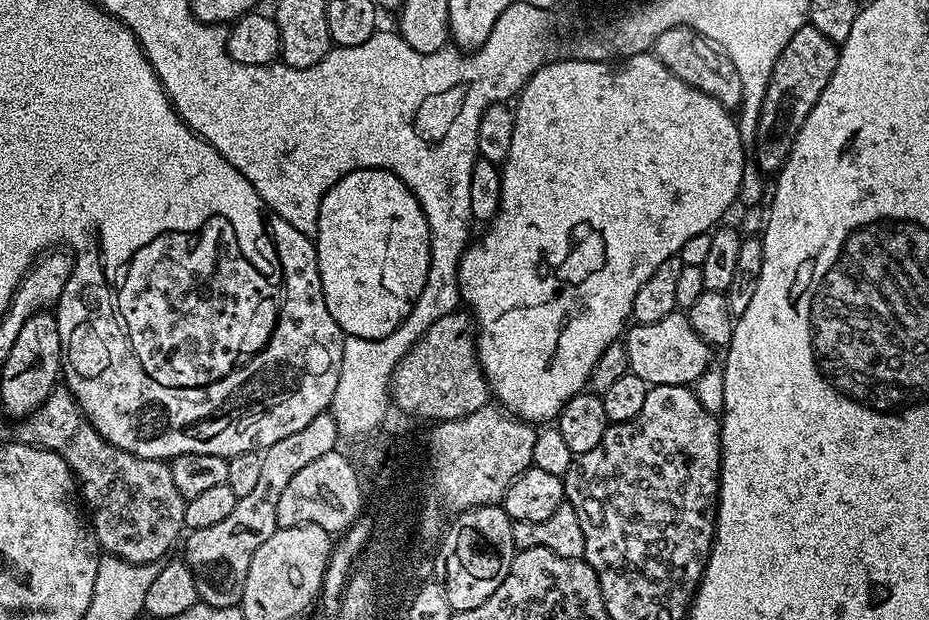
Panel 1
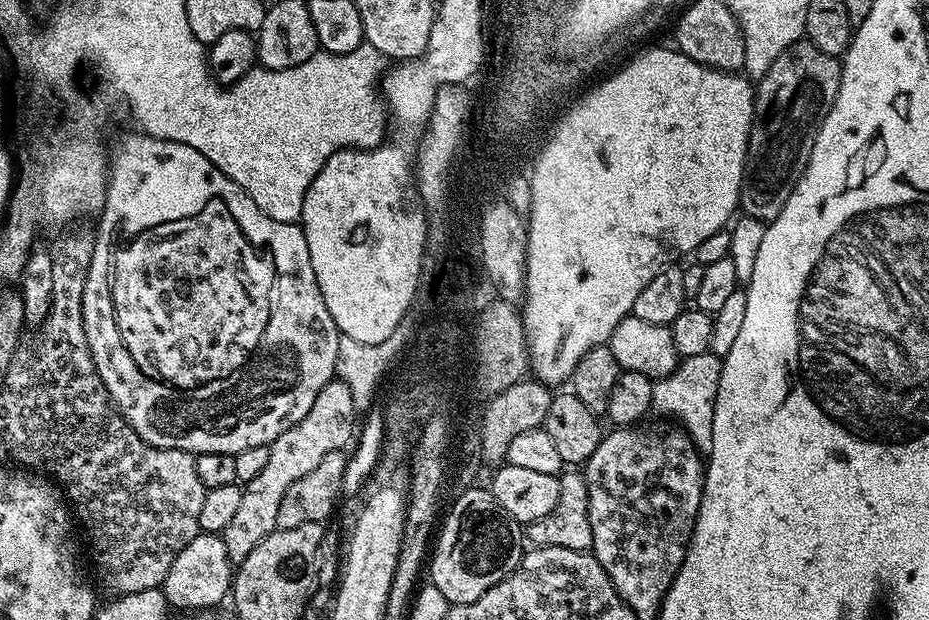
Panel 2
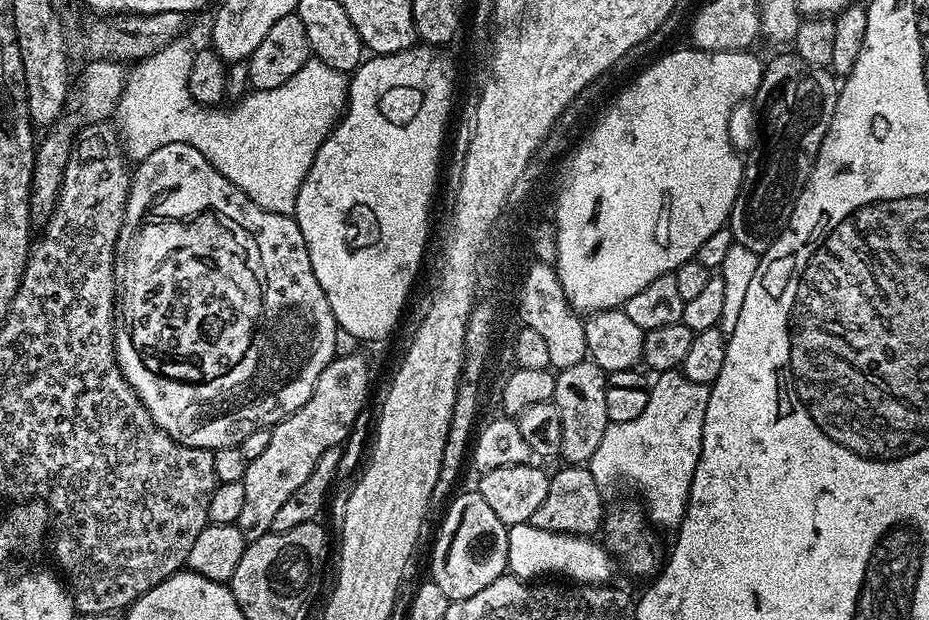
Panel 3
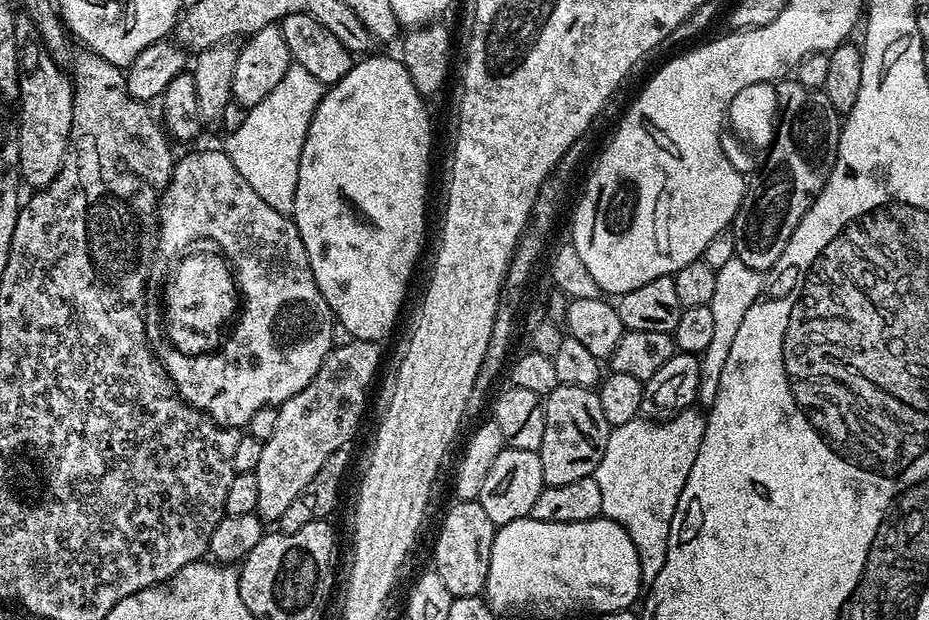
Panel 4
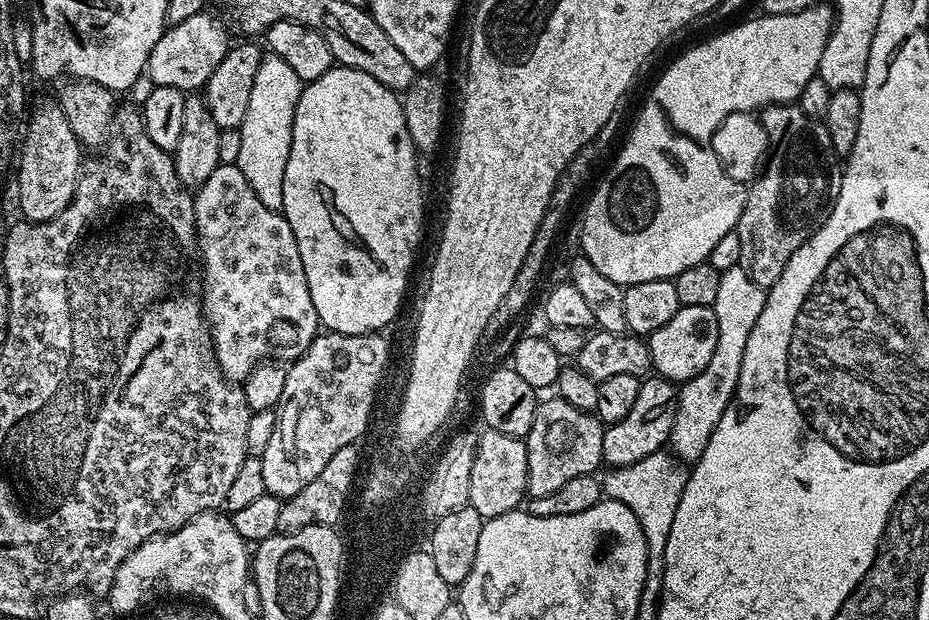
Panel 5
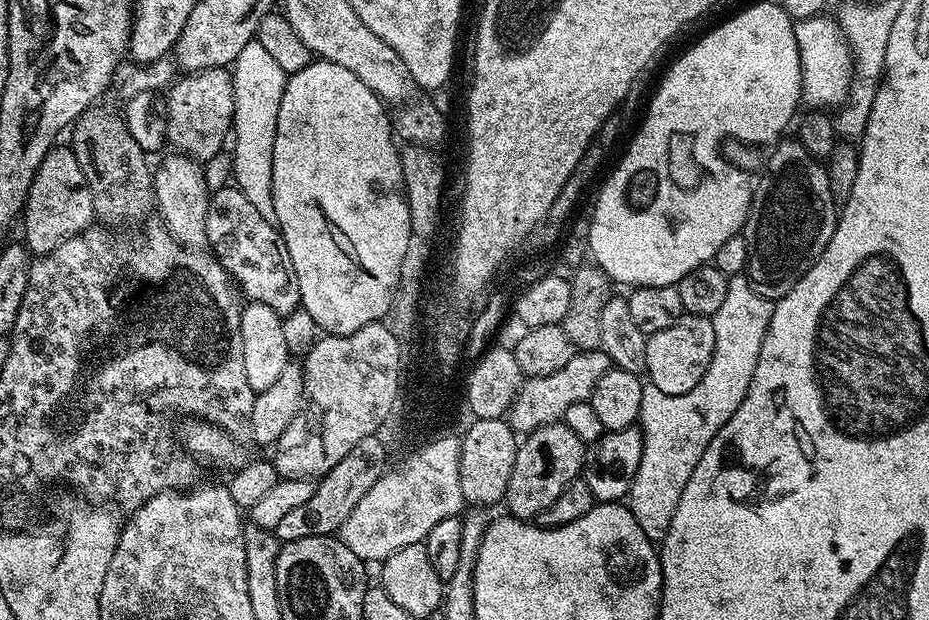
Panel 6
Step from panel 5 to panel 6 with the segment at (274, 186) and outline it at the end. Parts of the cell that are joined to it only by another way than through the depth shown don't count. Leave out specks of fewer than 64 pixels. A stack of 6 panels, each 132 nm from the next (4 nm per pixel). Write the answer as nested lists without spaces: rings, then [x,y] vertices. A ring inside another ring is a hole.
[[[256,39],[246,42],[242,54],[238,54],[235,64],[230,68],[234,82],[234,114],[232,115],[232,130],[230,133],[230,148],[232,144],[232,176],[235,187],[246,194],[254,210],[262,214],[262,218],[272,220],[274,217],[274,134],[278,130],[278,106],[282,106],[282,94],[288,81],[288,76],[278,66],[278,62]]]

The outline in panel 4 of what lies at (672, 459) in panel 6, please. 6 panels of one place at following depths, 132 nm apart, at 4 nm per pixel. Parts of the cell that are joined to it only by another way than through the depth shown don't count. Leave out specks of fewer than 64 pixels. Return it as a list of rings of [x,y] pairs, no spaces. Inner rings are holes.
[[[732,259],[726,266],[716,269],[714,278],[714,298],[708,304],[710,314],[714,314],[714,338],[710,338],[710,346],[700,356],[700,394],[699,403],[710,406],[714,402],[714,394],[718,394],[718,378],[722,374],[722,366],[726,366],[726,357],[730,355],[730,346],[738,335],[738,326],[742,326],[742,318],[746,318],[746,310],[754,306],[754,302],[764,292],[765,273],[746,266],[746,262]]]

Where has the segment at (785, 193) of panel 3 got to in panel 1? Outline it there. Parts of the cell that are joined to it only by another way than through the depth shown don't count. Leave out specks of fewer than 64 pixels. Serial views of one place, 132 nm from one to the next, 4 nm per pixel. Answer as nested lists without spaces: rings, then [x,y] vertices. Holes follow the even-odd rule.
[[[809,23],[800,28],[798,34],[786,42],[786,50],[778,54],[778,62],[774,62],[774,74],[770,74],[770,86],[766,86],[762,114],[758,118],[756,148],[759,151],[755,153],[754,162],[761,172],[776,174],[784,167],[784,159],[790,154],[798,130],[802,130],[802,122],[806,122],[810,110],[814,110],[814,102],[818,102],[822,90],[826,90],[834,74],[837,55],[837,45],[826,38],[822,30]]]

